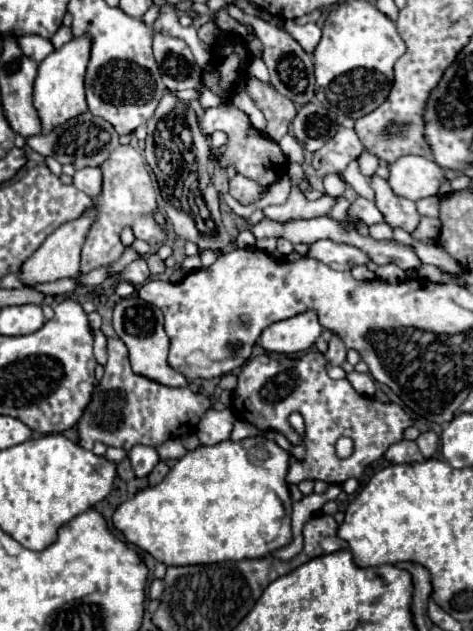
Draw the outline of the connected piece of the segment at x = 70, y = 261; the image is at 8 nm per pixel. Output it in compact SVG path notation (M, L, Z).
M91 209L86 211L79 219L61 225L55 233L51 233L45 243L21 265L19 269L19 279L23 285L27 287L35 287L39 283L49 283L49 281L57 281L57 279L65 279L65 277L75 277L79 273L79 253L81 253L81 245L83 239L87 235L87 229L91 227L91 223L95 221L97 211Z

